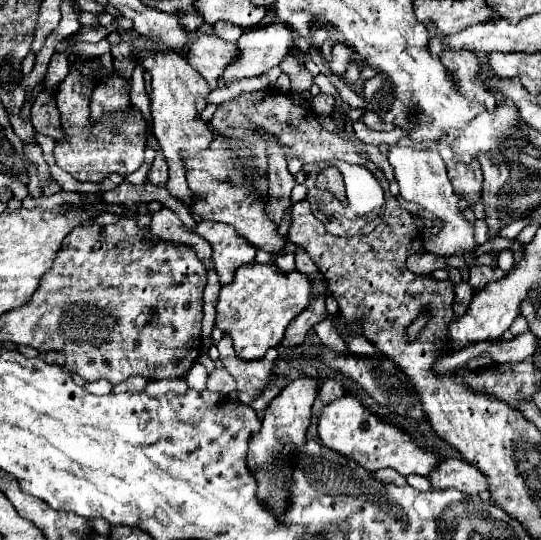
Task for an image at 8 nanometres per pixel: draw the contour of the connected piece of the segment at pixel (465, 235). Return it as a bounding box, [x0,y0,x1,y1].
[388,146,476,268]

